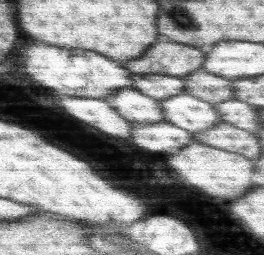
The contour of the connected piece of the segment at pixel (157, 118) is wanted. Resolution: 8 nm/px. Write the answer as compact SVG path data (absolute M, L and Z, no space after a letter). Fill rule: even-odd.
M121 88L104 99L126 120L146 124L165 121L159 101L134 88Z

